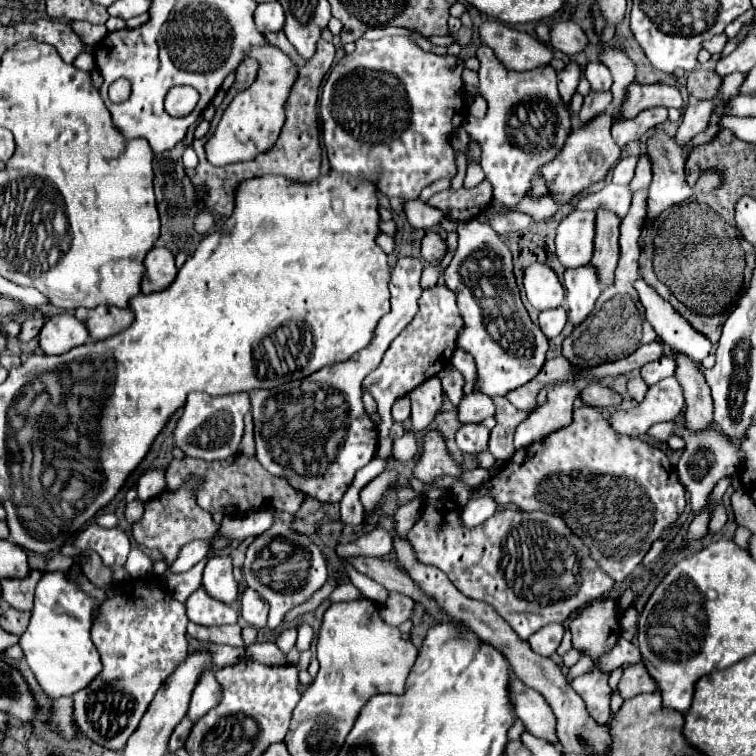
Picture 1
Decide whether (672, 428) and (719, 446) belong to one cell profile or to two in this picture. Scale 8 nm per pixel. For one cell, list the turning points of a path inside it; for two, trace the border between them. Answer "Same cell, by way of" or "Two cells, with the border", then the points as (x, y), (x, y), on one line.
Same cell, by way of (694, 439)

